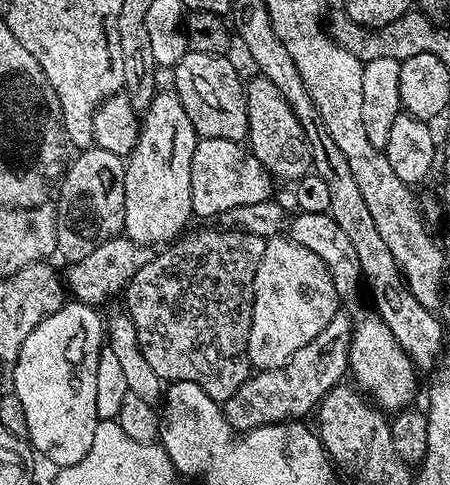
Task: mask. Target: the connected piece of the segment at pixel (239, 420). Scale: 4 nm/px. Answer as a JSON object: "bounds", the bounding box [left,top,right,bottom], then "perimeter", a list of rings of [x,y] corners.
{"bounds":[222,311,353,431],"perimeter":[[[338,311],[330,323],[306,347],[298,347],[294,355],[277,369],[262,369],[253,372],[222,403],[224,417],[237,431],[257,429],[263,425],[278,425],[289,421],[300,421],[311,414],[320,404],[320,400],[335,385],[341,384],[349,372],[348,356],[352,342],[353,318],[344,311]]]}

